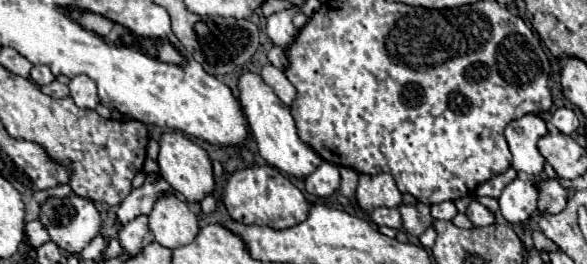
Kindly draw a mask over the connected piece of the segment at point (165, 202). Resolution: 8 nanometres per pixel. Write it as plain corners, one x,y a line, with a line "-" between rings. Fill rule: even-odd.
175,196
157,200
153,212
149,214
149,228
155,240
165,248
179,248
189,242
199,232
197,216

